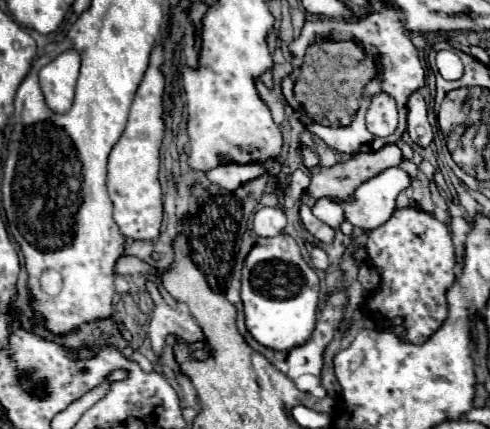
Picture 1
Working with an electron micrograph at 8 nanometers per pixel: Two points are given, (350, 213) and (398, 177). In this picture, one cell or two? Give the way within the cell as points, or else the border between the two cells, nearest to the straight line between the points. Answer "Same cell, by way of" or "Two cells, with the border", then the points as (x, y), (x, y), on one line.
Same cell, by way of (374, 190)

